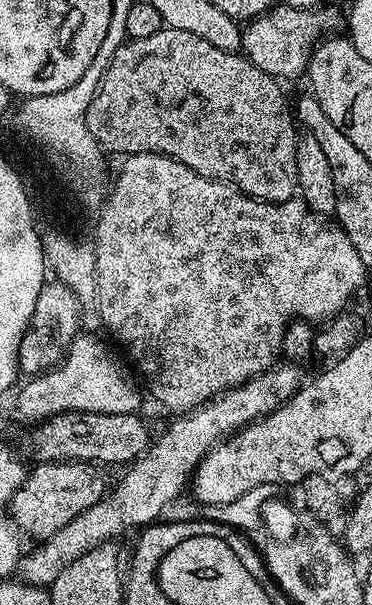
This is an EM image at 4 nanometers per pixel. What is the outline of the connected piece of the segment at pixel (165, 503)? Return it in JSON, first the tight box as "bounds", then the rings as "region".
{"bounds":[18,361,302,588],"region":[[[284,361],[279,365],[273,365],[267,371],[260,375],[255,375],[253,379],[246,380],[236,387],[225,391],[223,395],[215,395],[209,403],[204,403],[201,407],[196,407],[190,412],[181,414],[161,435],[160,440],[153,442],[148,450],[127,468],[128,471],[116,483],[116,488],[109,490],[104,498],[98,500],[90,509],[86,509],[78,517],[74,517],[74,521],[70,521],[70,525],[63,527],[58,533],[54,533],[42,542],[36,545],[36,549],[29,553],[21,554],[20,565],[18,568],[19,582],[29,583],[35,587],[51,588],[52,583],[58,577],[58,573],[62,573],[62,569],[66,569],[66,565],[70,565],[74,561],[78,561],[78,557],[82,557],[90,549],[99,547],[100,544],[115,540],[115,535],[120,535],[123,531],[128,531],[131,527],[135,529],[143,529],[159,520],[160,515],[183,491],[189,486],[190,480],[196,470],[198,464],[205,459],[216,446],[217,443],[225,440],[228,436],[239,432],[251,423],[255,423],[257,419],[268,415],[271,411],[281,407],[289,397],[302,386],[302,378],[300,379],[299,366],[293,365],[291,362]]]}

